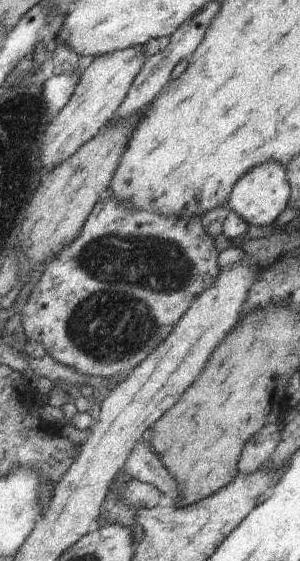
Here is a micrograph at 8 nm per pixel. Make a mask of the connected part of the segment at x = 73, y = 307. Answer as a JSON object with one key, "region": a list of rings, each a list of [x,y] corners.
{"region":[[[107,195],[95,207],[95,211],[91,214],[90,221],[86,223],[82,234],[46,267],[40,281],[32,291],[21,314],[27,339],[35,339],[35,341],[42,343],[51,357],[62,361],[68,366],[77,368],[82,374],[104,378],[113,378],[115,375],[121,375],[121,373],[128,373],[129,375],[136,367],[145,362],[150,355],[153,355],[158,350],[158,347],[174,333],[175,328],[186,317],[186,313],[191,309],[191,306],[207,290],[216,286],[223,271],[223,268],[219,265],[219,253],[215,238],[209,235],[205,229],[203,218],[175,214],[164,216],[159,212],[148,212],[147,210],[127,206],[115,195]]]}

